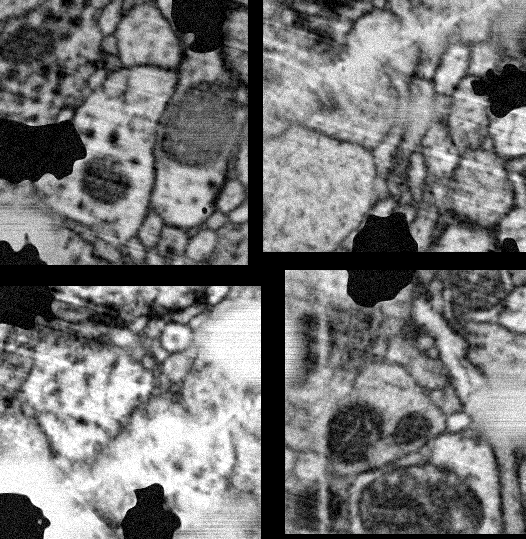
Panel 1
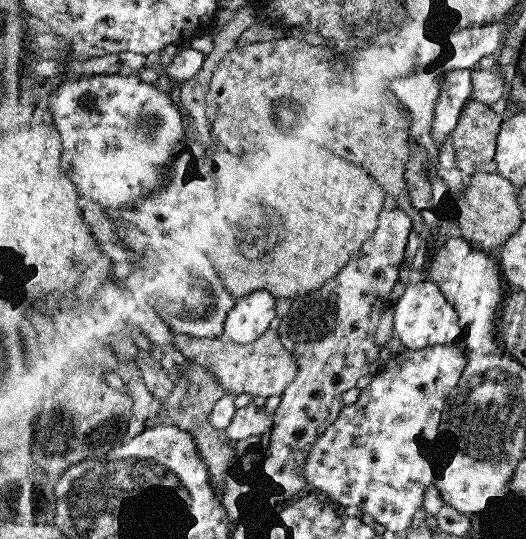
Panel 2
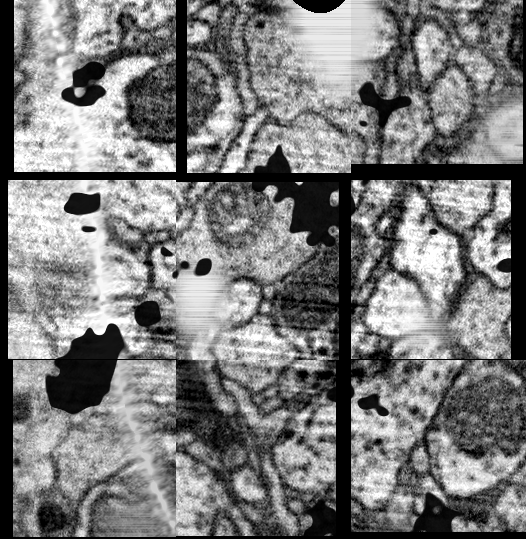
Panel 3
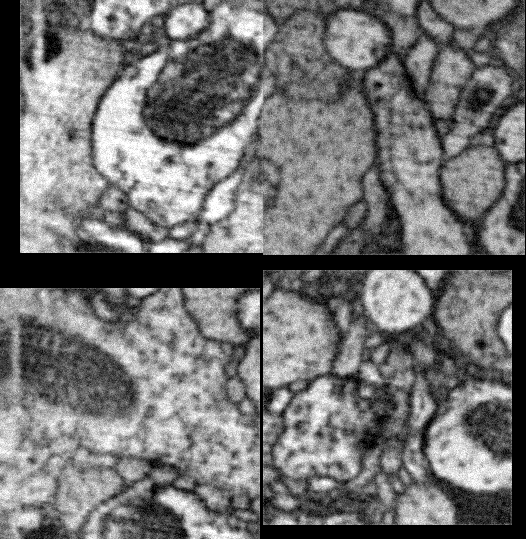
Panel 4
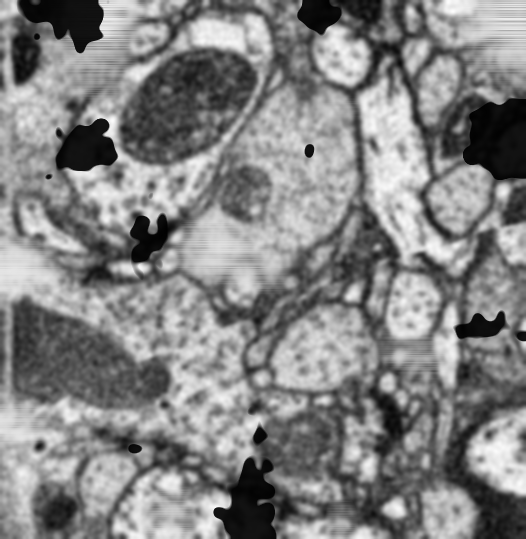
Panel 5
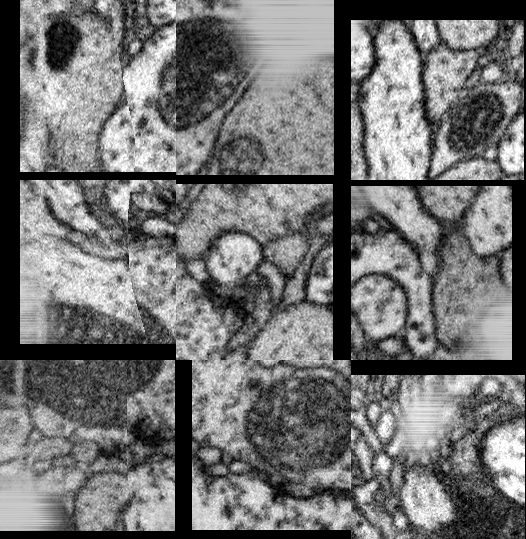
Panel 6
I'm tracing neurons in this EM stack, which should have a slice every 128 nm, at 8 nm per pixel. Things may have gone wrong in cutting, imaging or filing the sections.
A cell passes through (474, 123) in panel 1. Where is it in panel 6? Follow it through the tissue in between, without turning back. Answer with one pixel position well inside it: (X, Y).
(446, 70)

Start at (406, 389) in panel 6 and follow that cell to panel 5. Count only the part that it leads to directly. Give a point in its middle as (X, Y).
(418, 436)

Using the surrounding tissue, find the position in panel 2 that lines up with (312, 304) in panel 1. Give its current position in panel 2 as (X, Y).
(1, 309)

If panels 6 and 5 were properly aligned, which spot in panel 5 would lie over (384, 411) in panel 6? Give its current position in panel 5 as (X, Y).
(399, 406)

